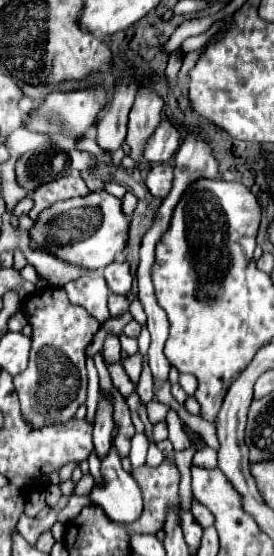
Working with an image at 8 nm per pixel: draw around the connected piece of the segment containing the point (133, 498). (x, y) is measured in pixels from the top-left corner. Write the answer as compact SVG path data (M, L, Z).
M118 424L112 430L112 446L100 464L102 482L92 486L88 498L100 504L110 520L134 522L140 518L140 512L142 512L142 496L132 476L120 464L118 450L114 446L116 430L118 430Z

